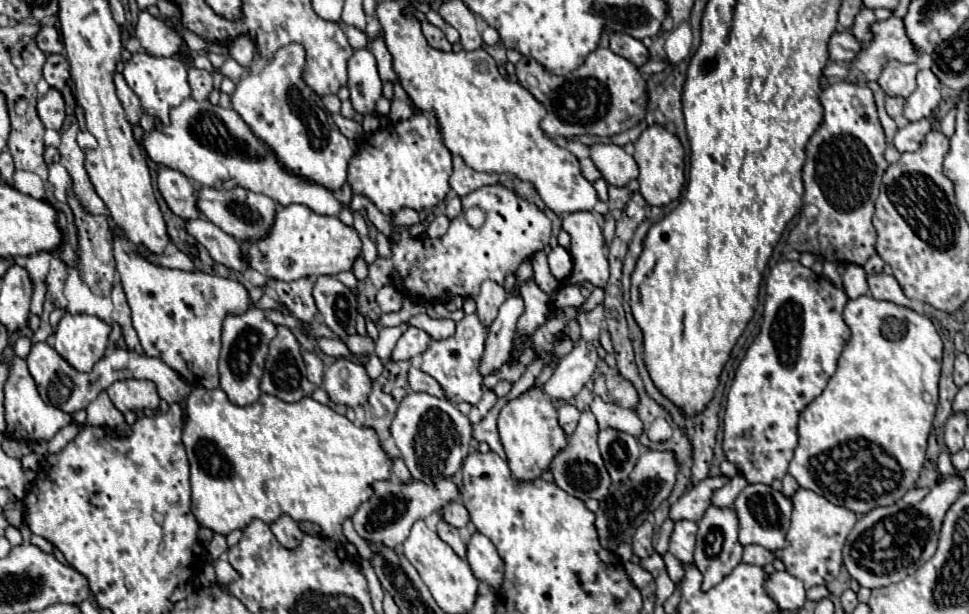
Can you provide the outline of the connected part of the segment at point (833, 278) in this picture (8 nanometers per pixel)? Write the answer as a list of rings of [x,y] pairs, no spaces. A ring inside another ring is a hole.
[[[829,261],[823,263],[823,277],[827,277],[835,287],[843,289],[843,281],[841,281],[841,275],[839,275],[835,263],[829,263]]]

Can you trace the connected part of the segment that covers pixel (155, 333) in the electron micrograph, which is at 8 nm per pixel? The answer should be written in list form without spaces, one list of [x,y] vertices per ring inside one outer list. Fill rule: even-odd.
[[[113,229],[113,253],[121,285],[133,311],[133,327],[145,355],[159,357],[191,387],[217,389],[223,319],[227,313],[245,313],[249,309],[247,289],[233,279],[153,265],[135,253],[133,243],[129,243],[121,229]]]

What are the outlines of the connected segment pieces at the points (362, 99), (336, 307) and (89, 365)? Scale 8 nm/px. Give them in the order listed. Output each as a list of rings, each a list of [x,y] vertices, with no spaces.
[[[357,49],[347,61],[347,89],[351,105],[357,113],[369,115],[375,103],[383,97],[383,81],[377,73],[375,57],[369,49]]]
[[[319,275],[313,287],[313,297],[317,303],[323,321],[337,337],[347,337],[357,333],[355,319],[357,319],[357,299],[355,295],[331,275]]]
[[[65,313],[57,325],[55,351],[77,371],[89,373],[105,355],[111,325],[93,315]]]

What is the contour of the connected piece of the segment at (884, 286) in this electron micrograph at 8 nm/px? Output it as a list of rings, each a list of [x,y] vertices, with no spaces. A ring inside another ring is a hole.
[[[879,273],[879,275],[869,277],[869,293],[879,301],[891,301],[895,305],[903,305],[907,309],[913,309],[911,299],[907,299],[903,295],[903,291],[901,291],[901,287],[893,275]]]

